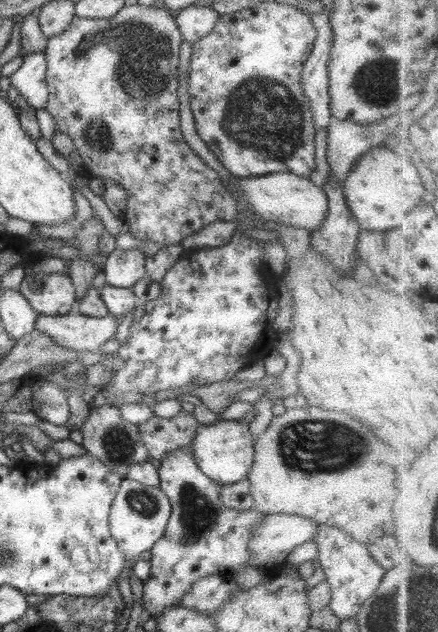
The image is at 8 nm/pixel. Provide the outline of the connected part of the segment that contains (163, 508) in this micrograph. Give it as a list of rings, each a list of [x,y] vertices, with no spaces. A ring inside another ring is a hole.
[[[123,479],[120,489],[113,500],[109,514],[109,525],[112,539],[125,553],[125,565],[119,575],[117,586],[123,602],[132,609],[133,592],[131,592],[130,567],[139,560],[139,554],[150,551],[153,545],[159,542],[165,533],[167,522],[171,515],[171,502],[163,491],[157,487],[148,487],[133,481]]]

